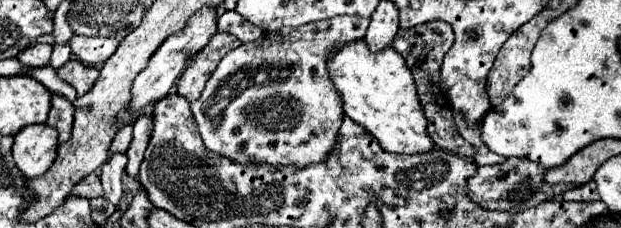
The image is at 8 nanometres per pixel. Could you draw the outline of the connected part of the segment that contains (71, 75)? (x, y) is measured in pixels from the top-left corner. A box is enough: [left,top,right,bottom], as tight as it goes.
[57,59,99,95]

